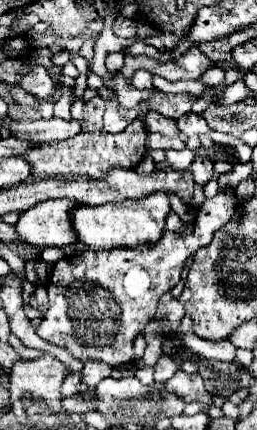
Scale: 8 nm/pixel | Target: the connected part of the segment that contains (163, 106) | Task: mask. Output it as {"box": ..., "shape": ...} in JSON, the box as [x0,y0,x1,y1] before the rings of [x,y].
{"box":[148,94,192,118],"shape":[[[160,94],[160,96],[154,96],[148,100],[148,108],[156,110],[168,118],[180,118],[190,112],[192,102],[190,102],[188,94],[172,94],[172,96]]]}

